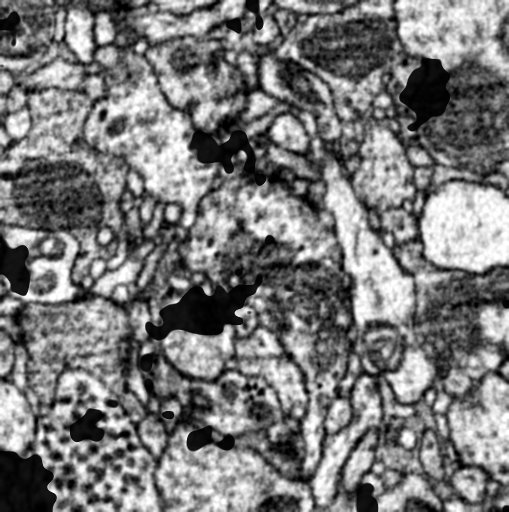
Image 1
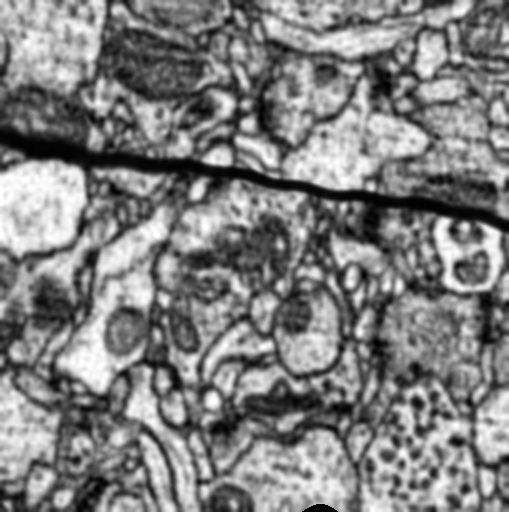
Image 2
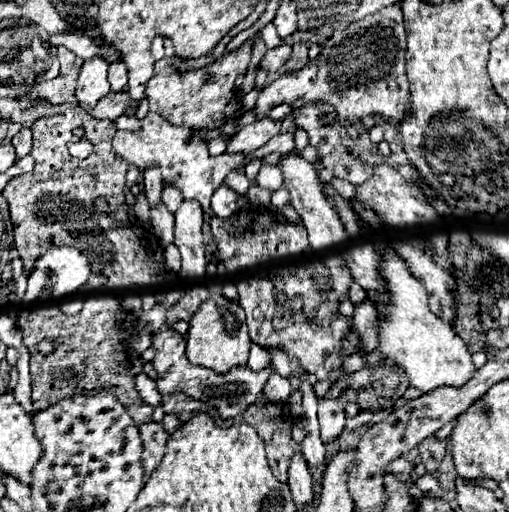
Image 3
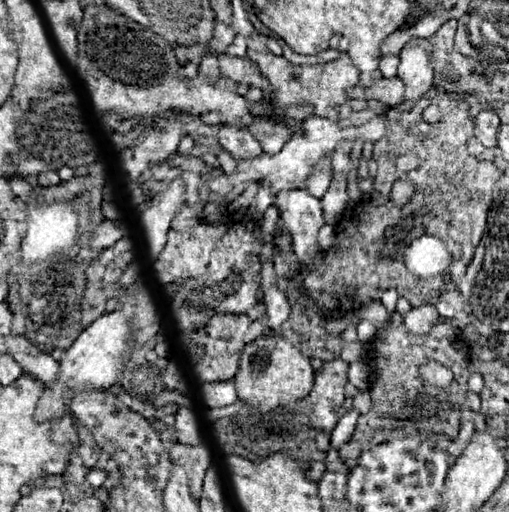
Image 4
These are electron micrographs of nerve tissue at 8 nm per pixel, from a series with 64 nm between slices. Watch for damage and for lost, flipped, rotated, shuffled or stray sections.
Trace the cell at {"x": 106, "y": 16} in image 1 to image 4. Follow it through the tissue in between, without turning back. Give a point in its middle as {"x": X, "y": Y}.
{"x": 388, "y": 63}

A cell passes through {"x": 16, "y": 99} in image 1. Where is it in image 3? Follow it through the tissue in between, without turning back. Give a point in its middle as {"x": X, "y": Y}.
{"x": 54, "y": 203}

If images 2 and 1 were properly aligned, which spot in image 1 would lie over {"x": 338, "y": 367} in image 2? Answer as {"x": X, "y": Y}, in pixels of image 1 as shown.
{"x": 171, "y": 372}

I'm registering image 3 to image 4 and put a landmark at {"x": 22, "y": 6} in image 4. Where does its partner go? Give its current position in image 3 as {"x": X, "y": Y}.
{"x": 486, "y": 34}

